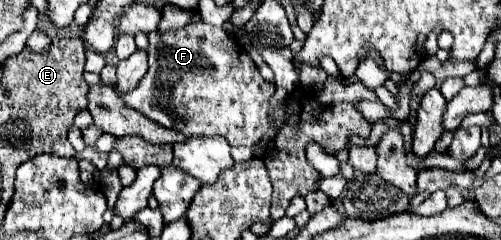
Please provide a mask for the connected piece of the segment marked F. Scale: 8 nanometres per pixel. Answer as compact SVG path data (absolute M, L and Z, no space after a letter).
M192 22L180 30L168 30L164 34L152 32L148 34L148 62L150 68L146 76L140 80L136 90L120 92L114 86L114 92L122 98L128 108L138 110L146 118L166 126L180 130L186 136L224 136L230 146L256 146L262 136L270 130L270 98L274 94L274 86L266 82L248 52L234 40L232 34L224 32L218 26L206 22Z

